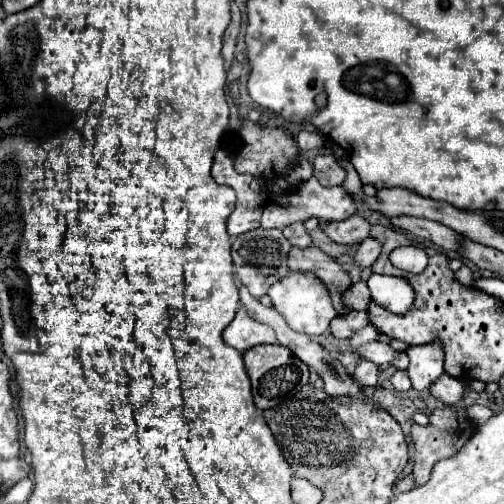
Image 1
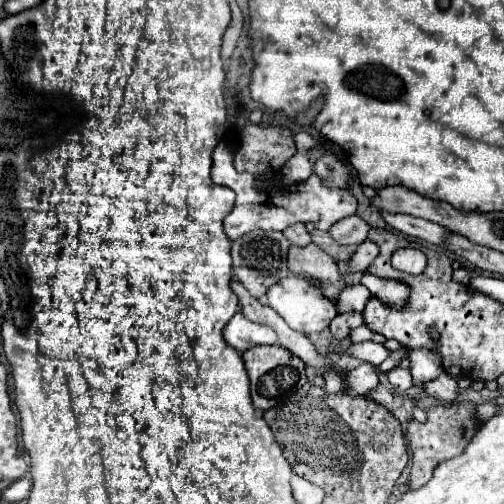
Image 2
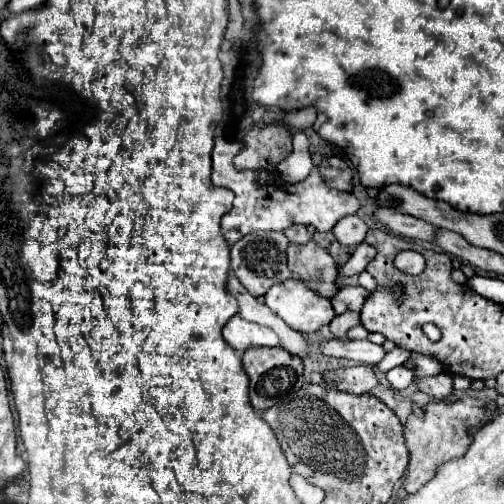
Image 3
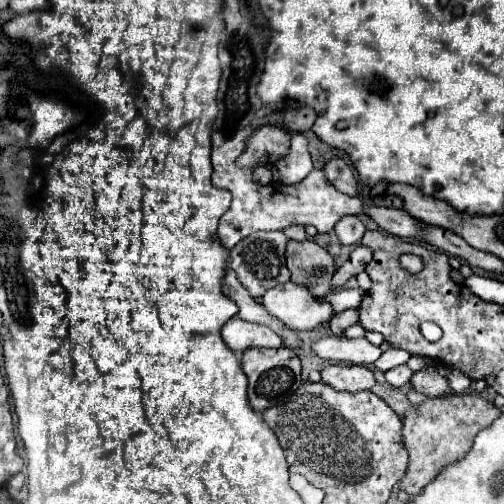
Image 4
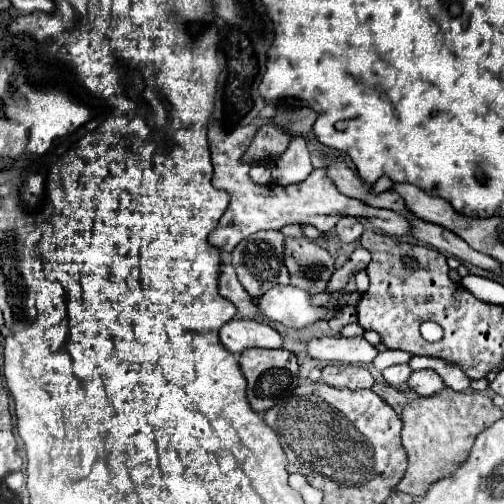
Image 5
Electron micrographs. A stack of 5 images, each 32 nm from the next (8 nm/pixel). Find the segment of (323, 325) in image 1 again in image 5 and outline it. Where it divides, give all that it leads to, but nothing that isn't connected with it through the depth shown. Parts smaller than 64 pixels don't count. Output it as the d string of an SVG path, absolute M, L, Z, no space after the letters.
M292 284L270 288L264 296L260 296L258 306L268 320L288 328L308 328L314 322L326 320L330 314L328 306L314 306L312 296Z

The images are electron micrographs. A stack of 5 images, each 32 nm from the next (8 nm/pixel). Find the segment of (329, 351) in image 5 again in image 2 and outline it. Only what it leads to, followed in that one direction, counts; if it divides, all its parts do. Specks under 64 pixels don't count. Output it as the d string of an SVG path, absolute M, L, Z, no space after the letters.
M362 342L362 344L352 344L348 350L344 350L364 362L372 362L374 366L380 366L386 358L390 358L390 350L384 344L376 344L376 342Z

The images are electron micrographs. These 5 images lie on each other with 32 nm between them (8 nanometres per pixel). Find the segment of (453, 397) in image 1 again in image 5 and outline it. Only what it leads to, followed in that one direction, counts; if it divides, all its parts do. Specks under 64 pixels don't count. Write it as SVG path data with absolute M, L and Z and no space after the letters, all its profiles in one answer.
M418 370L418 372L412 372L412 376L408 380L408 386L414 392L418 392L420 396L434 396L434 394L438 394L438 392L442 392L446 388L444 380L434 370Z

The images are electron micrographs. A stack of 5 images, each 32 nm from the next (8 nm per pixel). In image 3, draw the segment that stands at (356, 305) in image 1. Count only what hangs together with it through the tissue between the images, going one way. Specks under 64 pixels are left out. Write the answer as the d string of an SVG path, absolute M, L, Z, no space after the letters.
M344 286L331 298L336 314L342 314L348 310L360 312L369 292L361 286Z

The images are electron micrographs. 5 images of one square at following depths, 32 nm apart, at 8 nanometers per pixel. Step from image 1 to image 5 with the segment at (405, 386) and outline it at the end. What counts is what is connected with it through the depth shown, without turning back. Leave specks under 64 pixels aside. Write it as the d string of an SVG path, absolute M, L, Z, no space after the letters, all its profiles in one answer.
M398 364L398 366L392 366L392 368L386 368L382 372L384 380L390 384L390 386L402 386L408 382L410 378L410 366L408 364Z

